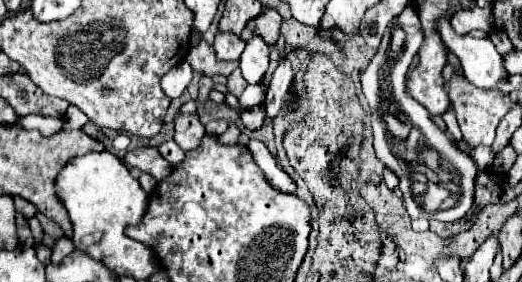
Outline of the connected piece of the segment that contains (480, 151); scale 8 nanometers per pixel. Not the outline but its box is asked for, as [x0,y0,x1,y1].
[461,146,493,168]

